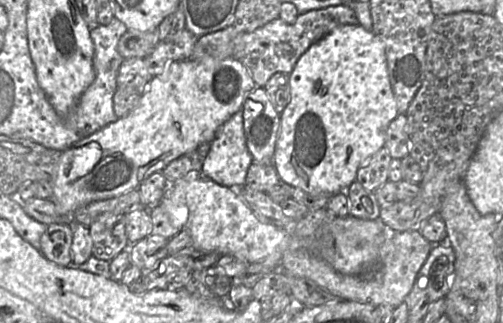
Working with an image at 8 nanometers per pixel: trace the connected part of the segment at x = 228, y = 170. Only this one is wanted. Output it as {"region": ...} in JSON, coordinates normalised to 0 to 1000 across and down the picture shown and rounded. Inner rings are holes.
{"region":[[[481,331],[429,409],[400,533],[404,548],[435,573],[473,585],[487,573],[501,502],[489,449]]]}

